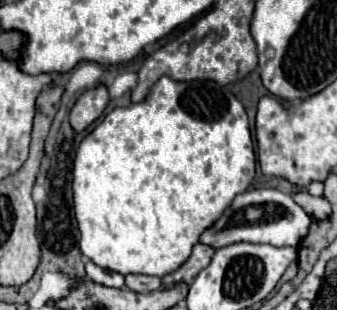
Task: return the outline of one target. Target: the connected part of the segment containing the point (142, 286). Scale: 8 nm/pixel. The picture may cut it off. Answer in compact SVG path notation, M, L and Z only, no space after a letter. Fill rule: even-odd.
M128 274L126 286L134 292L154 292L162 286L162 278L156 276L142 276L142 274Z

